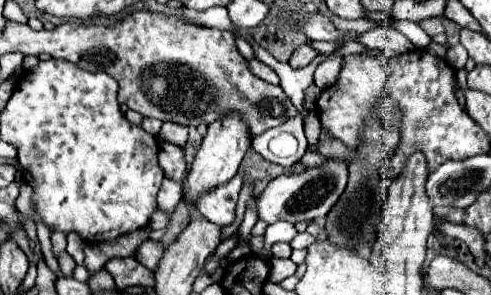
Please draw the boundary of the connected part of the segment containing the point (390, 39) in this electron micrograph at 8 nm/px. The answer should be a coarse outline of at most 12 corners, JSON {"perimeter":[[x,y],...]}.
{"perimeter":[[392,26],[368,30],[358,40],[370,50],[416,50]]}

